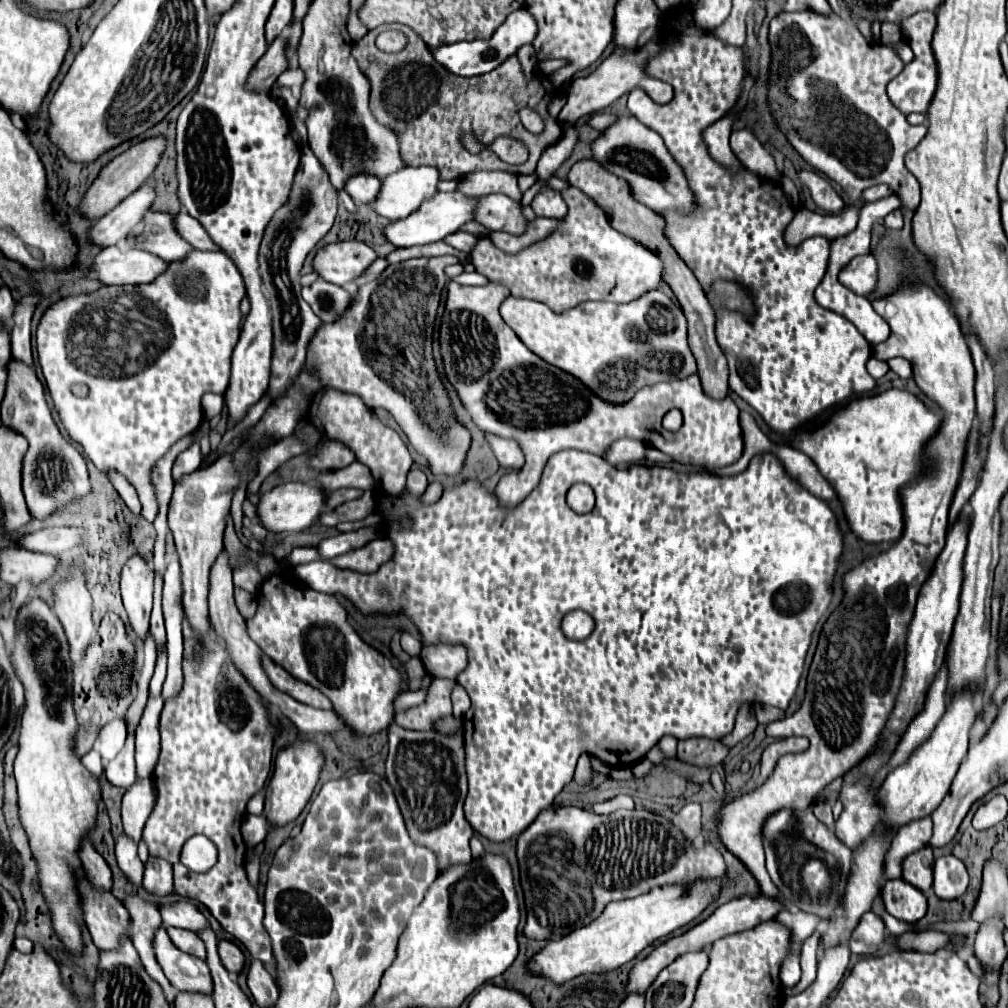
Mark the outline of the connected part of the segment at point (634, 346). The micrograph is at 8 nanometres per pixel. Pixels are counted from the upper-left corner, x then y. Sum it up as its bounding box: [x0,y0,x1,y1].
[500,290,696,404]

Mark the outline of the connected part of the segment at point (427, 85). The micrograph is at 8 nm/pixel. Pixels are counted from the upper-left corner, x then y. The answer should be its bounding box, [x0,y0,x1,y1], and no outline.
[352,24,562,180]

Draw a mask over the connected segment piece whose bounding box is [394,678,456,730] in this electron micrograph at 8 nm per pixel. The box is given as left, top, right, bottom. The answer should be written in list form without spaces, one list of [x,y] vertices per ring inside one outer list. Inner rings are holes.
[[[434,678],[430,688],[428,688],[426,700],[418,706],[396,712],[394,722],[402,728],[408,728],[408,730],[428,730],[428,728],[432,728],[434,720],[452,714],[450,692],[452,692],[454,686],[456,686],[454,680]]]

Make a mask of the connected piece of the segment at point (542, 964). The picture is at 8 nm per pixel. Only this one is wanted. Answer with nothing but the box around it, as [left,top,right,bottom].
[526,880,724,984]

